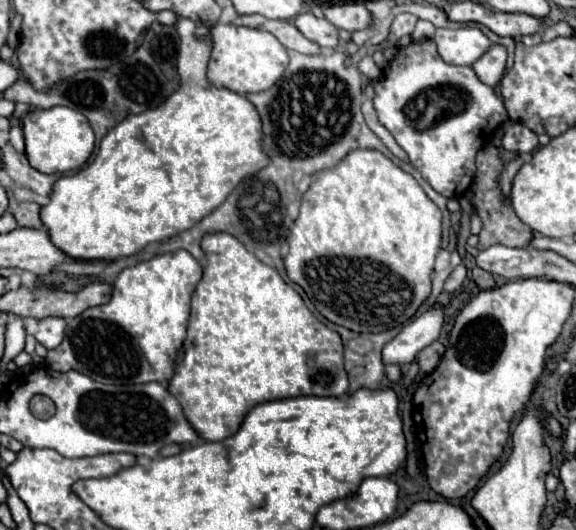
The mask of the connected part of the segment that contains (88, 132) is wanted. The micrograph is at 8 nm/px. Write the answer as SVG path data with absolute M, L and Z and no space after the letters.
M56 106L50 110L30 110L22 118L24 140L26 140L26 158L38 172L44 174L66 174L84 166L94 150L94 132L84 114Z

